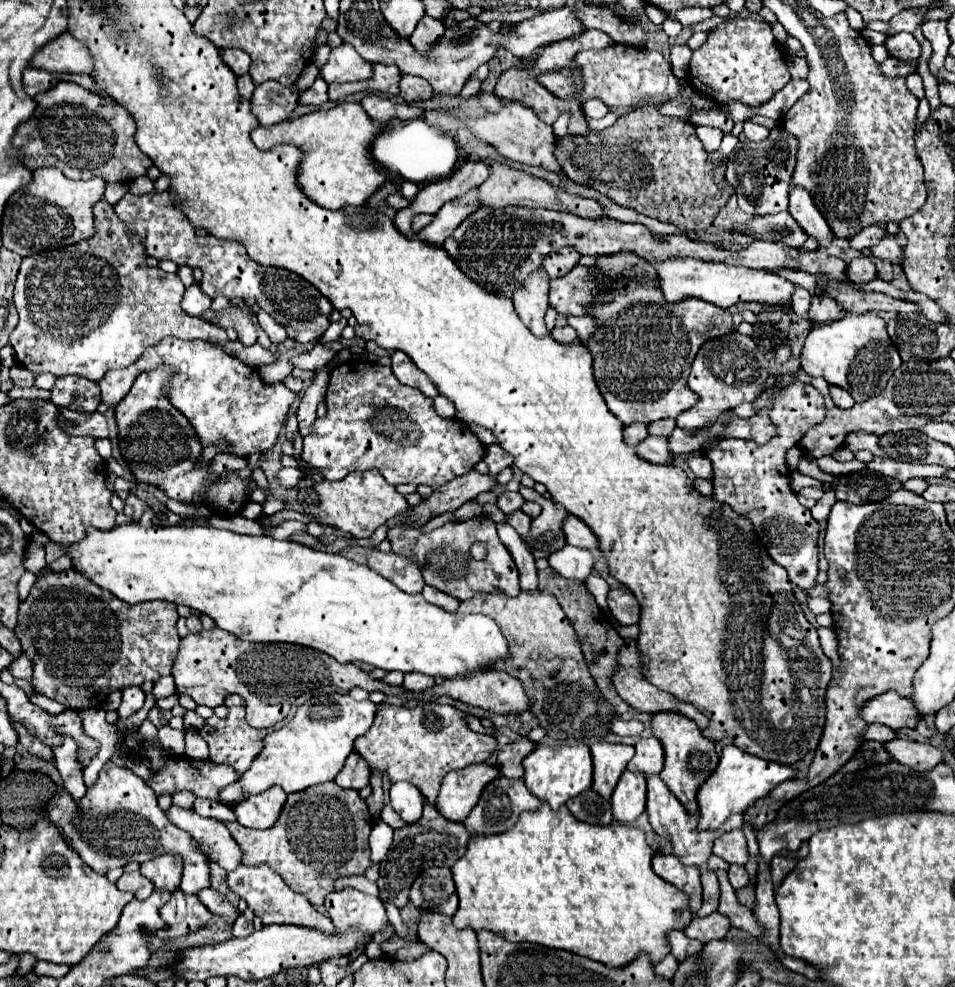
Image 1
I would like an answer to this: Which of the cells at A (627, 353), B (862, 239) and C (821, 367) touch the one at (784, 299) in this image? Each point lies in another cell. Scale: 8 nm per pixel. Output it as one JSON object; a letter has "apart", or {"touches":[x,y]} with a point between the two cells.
{"A":{"touches":[684,298]},"B":"apart","C":"apart"}

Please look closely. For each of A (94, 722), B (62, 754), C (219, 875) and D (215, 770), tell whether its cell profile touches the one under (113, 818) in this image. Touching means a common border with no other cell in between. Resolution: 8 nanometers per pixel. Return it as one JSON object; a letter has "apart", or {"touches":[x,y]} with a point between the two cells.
{"A":{"touches":[98,774]},"B":{"touches":[73,797]},"C":{"touches":[209,872]},"D":{"touches":[151,788]}}

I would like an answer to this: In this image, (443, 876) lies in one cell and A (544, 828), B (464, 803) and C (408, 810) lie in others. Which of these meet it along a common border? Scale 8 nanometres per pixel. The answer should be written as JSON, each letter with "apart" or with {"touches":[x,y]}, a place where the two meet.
{"A":{"touches":[455,890]},"B":"apart","C":"apart"}

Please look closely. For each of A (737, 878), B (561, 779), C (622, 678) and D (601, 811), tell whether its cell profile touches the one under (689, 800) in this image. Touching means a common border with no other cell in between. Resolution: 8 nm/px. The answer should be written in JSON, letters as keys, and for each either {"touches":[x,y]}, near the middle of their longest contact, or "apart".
{"A":"apart","B":"apart","C":{"touches":[678,714]},"D":"apart"}

